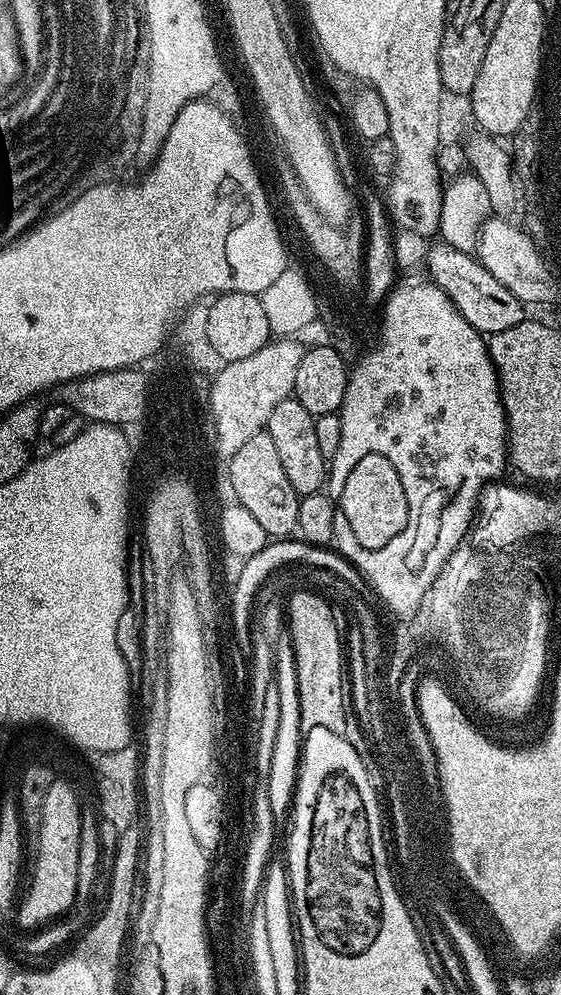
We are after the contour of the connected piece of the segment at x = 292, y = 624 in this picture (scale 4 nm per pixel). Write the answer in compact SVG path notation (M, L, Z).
M294 592L287 597L288 608L286 604L286 622L288 618L287 631L292 637L292 652L296 656L296 681L298 682L298 706L300 707L300 727L301 729L307 730L310 728L325 728L330 730L334 734L339 736L348 736L350 730L348 730L348 720L350 722L350 700L346 695L346 644L342 639L342 632L340 636L340 628L336 625L336 616L332 613L333 605L329 603L327 599L324 599L318 593L308 592Z

